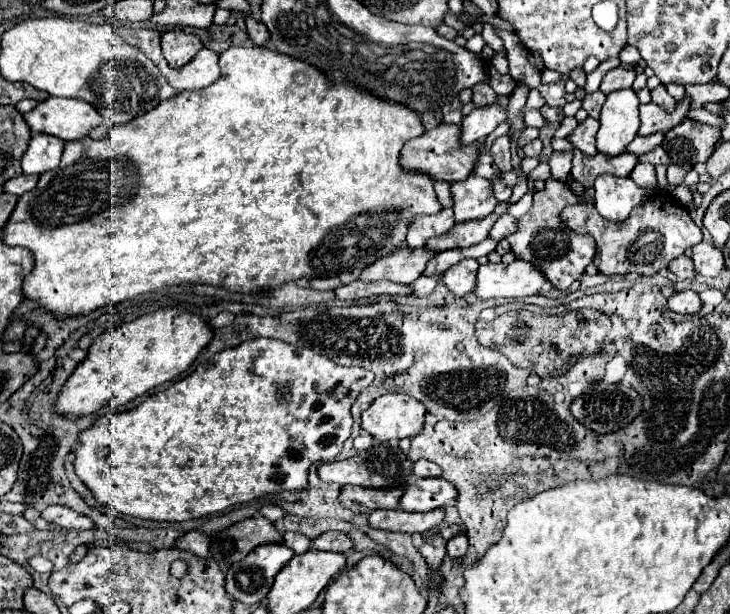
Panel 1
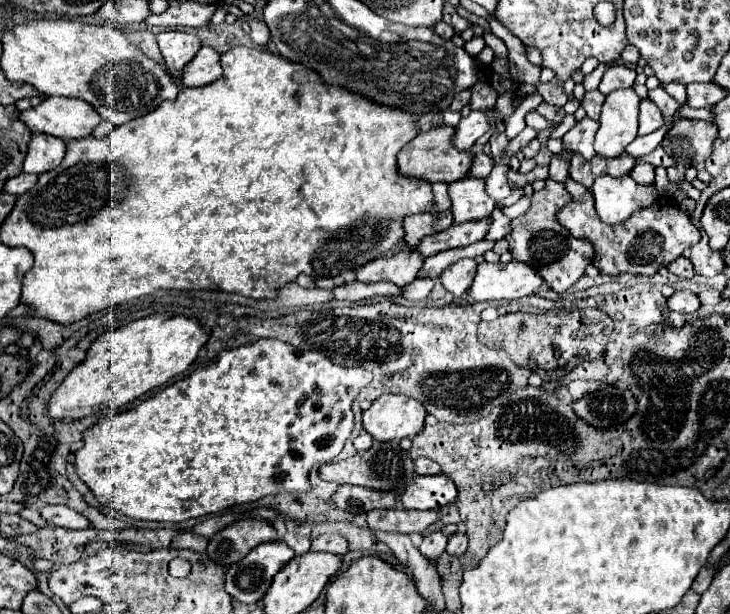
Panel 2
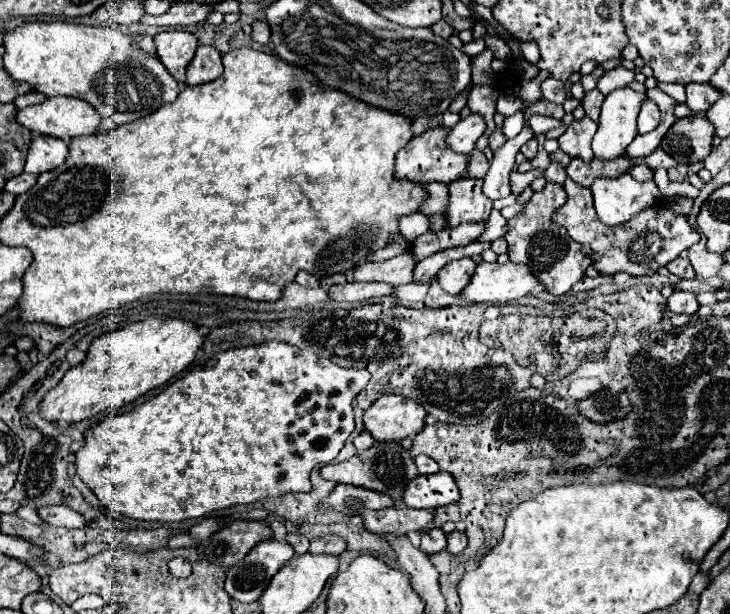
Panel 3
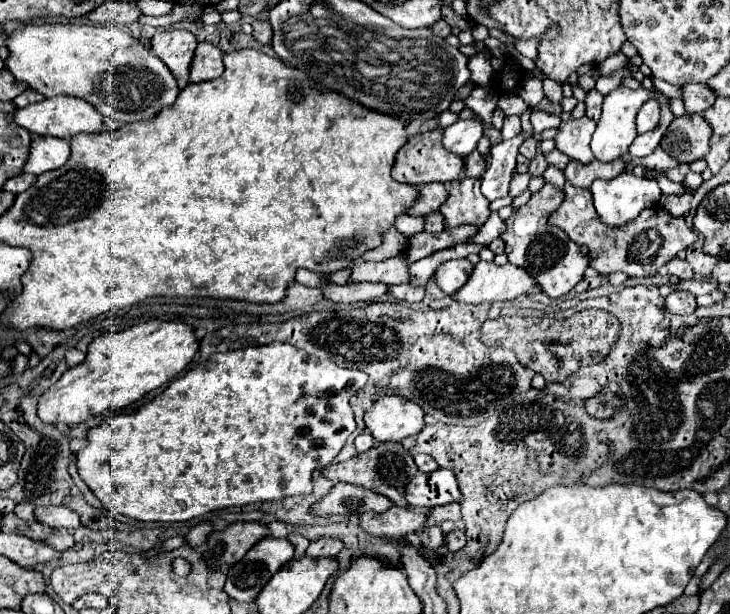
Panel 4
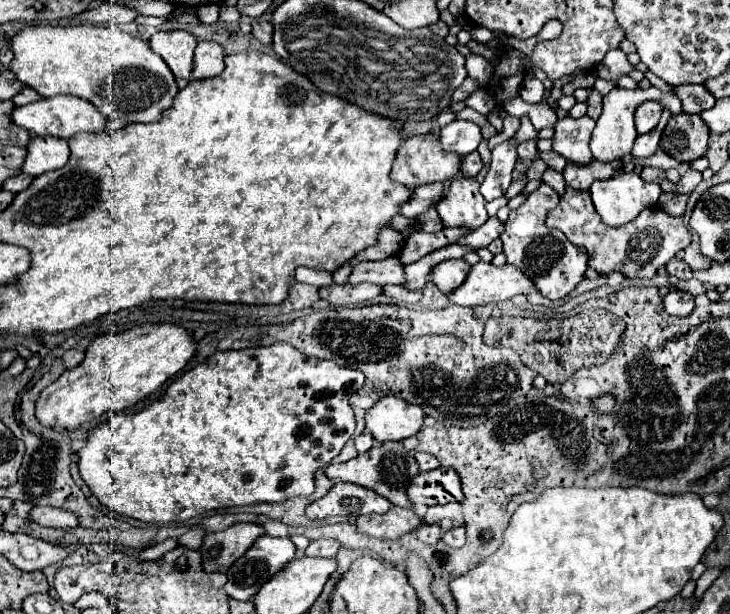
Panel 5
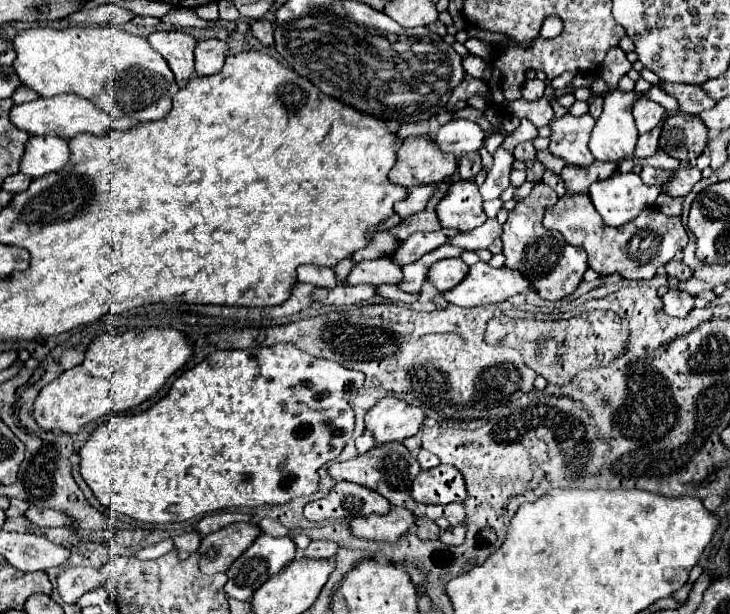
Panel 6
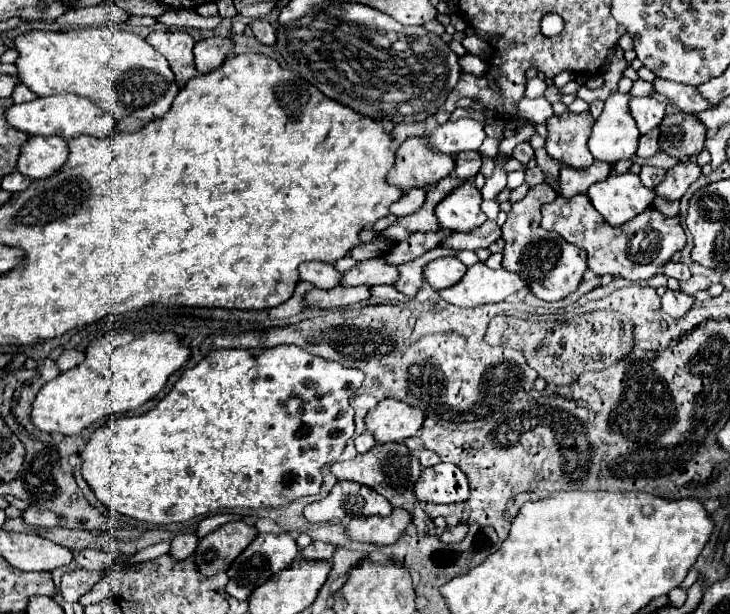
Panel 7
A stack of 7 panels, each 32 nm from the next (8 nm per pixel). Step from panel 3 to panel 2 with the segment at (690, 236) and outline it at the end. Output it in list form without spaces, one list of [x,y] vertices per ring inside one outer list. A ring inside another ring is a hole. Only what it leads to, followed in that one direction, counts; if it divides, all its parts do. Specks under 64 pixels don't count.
[[[568,178],[564,186],[570,192],[572,200],[558,212],[556,220],[570,232],[574,232],[576,238],[588,240],[594,246],[592,264],[602,274],[616,276],[622,272],[630,272],[652,276],[662,266],[668,266],[672,260],[682,256],[684,250],[698,244],[702,238],[700,230],[690,222],[688,214],[680,212],[670,198],[660,198],[652,206],[634,212],[630,220],[616,226],[608,226],[600,220],[594,207],[593,196],[587,188],[572,178]]]

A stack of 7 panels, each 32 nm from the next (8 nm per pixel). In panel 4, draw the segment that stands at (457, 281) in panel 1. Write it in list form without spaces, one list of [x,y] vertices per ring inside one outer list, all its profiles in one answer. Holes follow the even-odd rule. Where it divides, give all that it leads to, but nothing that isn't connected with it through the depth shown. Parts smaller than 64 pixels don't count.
[[[462,258],[462,260],[448,260],[446,264],[438,266],[438,270],[434,272],[432,280],[440,286],[442,292],[452,294],[452,292],[458,292],[466,284],[472,268],[474,266],[466,258]]]

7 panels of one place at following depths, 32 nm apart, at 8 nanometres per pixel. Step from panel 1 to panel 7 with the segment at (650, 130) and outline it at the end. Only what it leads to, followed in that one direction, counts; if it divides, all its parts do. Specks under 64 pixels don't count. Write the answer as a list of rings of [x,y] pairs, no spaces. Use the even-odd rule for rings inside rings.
[[[632,98],[630,112],[632,118],[636,120],[640,134],[646,134],[652,128],[659,126],[666,115],[666,106],[654,98]]]

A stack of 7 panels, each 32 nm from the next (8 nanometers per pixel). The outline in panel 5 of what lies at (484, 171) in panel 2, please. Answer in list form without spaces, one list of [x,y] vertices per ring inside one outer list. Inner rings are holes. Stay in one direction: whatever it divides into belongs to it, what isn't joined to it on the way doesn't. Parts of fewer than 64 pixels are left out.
[[[470,152],[470,156],[462,156],[462,176],[464,178],[474,178],[480,170],[484,168],[480,154],[478,152]]]

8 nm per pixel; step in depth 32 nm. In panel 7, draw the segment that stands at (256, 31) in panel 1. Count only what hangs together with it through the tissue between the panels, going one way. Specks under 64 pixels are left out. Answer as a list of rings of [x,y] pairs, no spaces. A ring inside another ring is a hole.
[[[254,20],[250,26],[252,26],[252,30],[254,30],[254,36],[256,36],[262,44],[274,46],[274,42],[276,42],[276,30],[274,30],[274,26],[272,26],[270,22]]]

